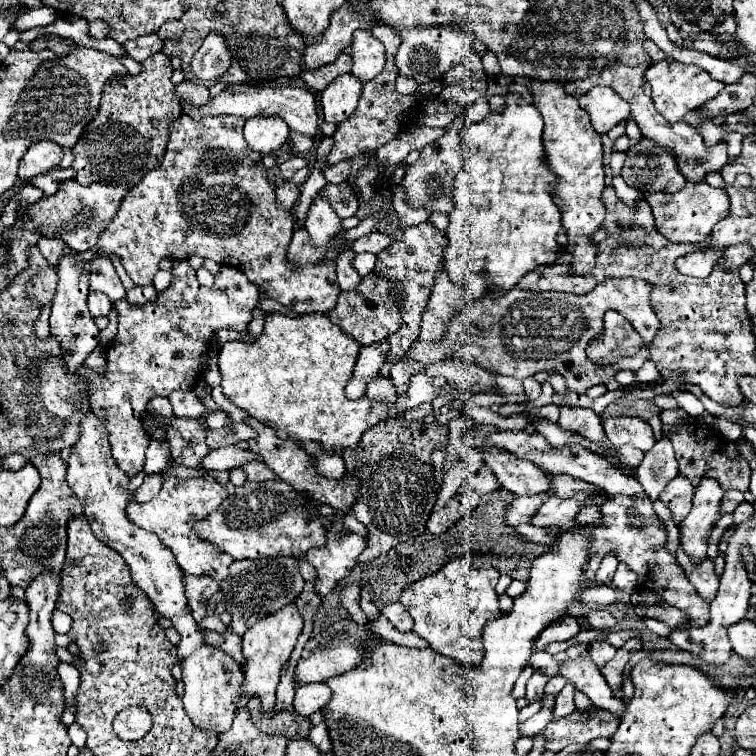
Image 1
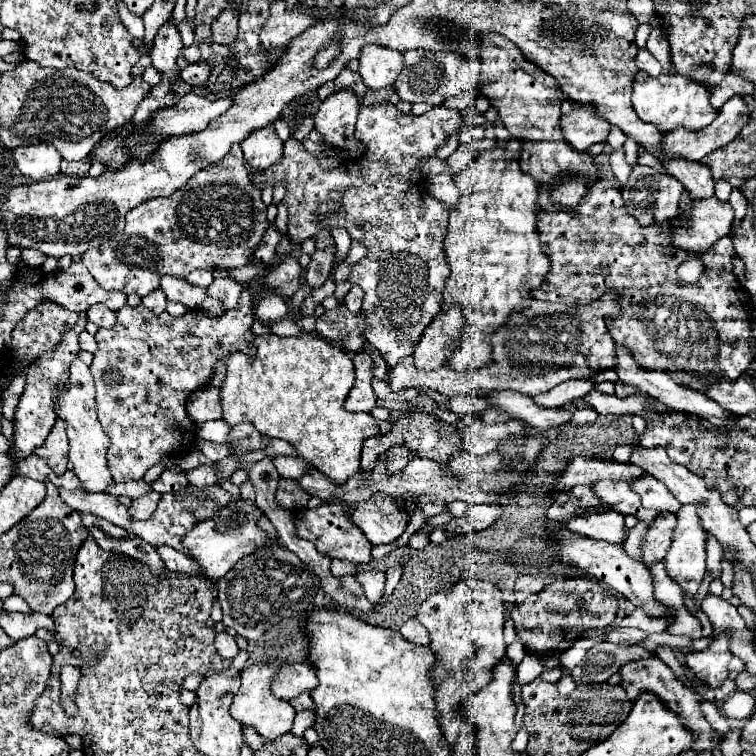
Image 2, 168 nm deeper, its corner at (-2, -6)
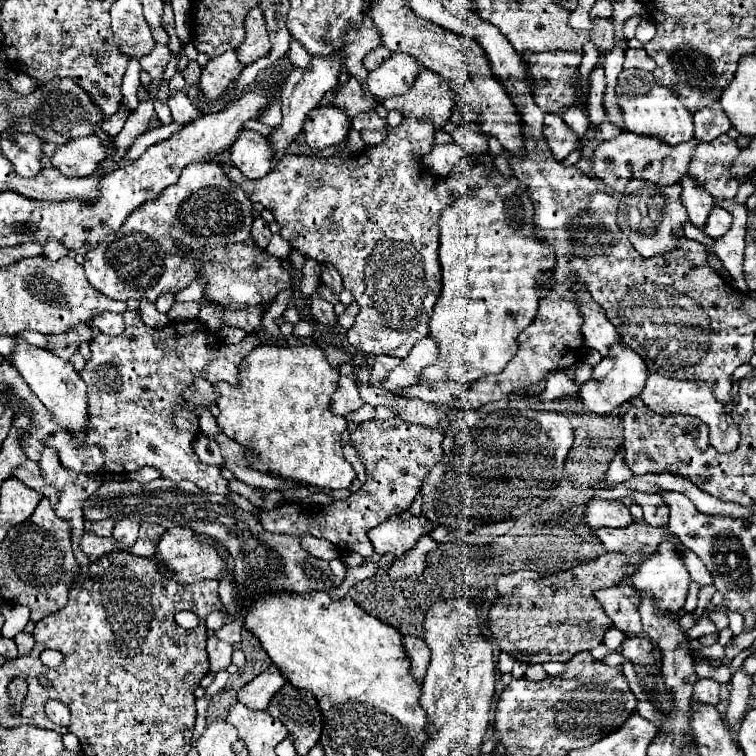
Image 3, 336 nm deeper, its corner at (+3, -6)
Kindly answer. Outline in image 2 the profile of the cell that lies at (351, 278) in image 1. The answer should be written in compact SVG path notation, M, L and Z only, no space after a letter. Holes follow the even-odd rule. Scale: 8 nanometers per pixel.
M352 284L350 292L348 292L346 298L344 298L344 304L346 304L346 308L348 308L350 312L360 312L360 308L362 308L362 298L364 298L362 288L360 288L358 284Z

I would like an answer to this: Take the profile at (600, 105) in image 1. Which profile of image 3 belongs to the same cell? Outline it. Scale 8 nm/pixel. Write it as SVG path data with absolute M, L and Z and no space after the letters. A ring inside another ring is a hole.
M545 114L543 138L547 140L547 146L557 160L565 160L567 154L573 152L579 144L577 134L563 122L559 114Z

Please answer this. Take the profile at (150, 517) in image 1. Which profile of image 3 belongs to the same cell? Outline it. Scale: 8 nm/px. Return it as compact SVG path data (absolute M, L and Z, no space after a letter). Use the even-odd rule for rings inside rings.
M29 460L29 462L21 464L17 470L13 470L13 476L19 478L25 486L41 492L43 496L51 500L53 506L57 504L57 490L53 490L53 486L47 486L47 484L45 484L45 480L41 478L41 470L39 466L37 466L37 462Z

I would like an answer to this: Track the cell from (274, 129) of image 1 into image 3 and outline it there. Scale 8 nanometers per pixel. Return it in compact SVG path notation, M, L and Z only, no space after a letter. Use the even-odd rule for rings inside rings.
M243 130L243 134L239 134L239 138L231 144L229 152L231 152L231 164L239 168L249 180L263 178L271 170L273 152L269 140L259 132Z

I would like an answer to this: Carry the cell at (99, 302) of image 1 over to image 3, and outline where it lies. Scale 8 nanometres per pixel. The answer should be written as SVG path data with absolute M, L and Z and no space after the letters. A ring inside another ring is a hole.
M103 312L103 314L99 314L97 318L93 318L93 324L95 324L103 334L109 334L109 336L119 336L119 334L123 334L123 330L125 330L123 316L121 316L121 314L113 314L113 312Z

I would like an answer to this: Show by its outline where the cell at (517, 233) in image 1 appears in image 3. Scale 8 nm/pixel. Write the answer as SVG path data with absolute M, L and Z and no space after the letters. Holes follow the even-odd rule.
M473 168L466 177L464 173L462 173L462 176L468 182L468 187L471 188L466 189L461 200L457 200L453 206L445 208L443 214L441 214L441 220L439 220L439 226L441 226L439 262L441 262L441 272L443 272L443 288L441 288L441 294L435 302L435 308L433 308L433 314L431 314L431 320L429 320L429 334L437 342L439 358L433 366L429 366L427 370L423 370L419 374L417 384L425 382L425 380L451 380L451 382L459 382L463 386L471 386L475 380L481 380L487 374L503 372L503 368L509 364L509 360L517 352L517 336L533 322L539 300L545 298L547 292L549 292L549 290L543 290L543 284L537 284L537 282L539 282L543 272L549 272L549 270L555 268L555 254L549 246L543 246L543 242L537 238L535 226L533 226L533 204L531 204L529 196L525 194L525 186L517 178L505 178L505 176L489 176L487 178L487 176L483 176L481 168Z

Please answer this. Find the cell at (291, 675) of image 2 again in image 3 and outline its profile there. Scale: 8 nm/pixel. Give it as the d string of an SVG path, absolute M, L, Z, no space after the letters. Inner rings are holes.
M269 666L259 676L255 676L249 684L245 684L237 692L237 702L247 706L249 710L265 710L269 706L269 698L285 684L285 676L279 674L277 666Z

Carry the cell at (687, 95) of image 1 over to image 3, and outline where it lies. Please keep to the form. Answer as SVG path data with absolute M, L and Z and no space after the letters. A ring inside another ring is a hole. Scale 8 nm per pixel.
M623 70L617 78L615 96L623 114L623 130L639 136L653 136L669 146L677 146L693 138L693 114L681 104L675 92L659 86L651 72Z

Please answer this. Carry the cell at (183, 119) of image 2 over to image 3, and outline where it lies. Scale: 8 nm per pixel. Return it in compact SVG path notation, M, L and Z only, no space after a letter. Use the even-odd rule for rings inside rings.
M91 134L57 146L51 164L65 176L91 176L107 154L113 154L113 144L103 146L99 138Z

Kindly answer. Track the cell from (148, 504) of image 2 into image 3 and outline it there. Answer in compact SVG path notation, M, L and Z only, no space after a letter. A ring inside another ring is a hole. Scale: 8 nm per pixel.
M129 518L117 522L113 528L113 540L117 540L119 550L129 552L133 542L137 540L137 532L139 532L139 522L133 522Z

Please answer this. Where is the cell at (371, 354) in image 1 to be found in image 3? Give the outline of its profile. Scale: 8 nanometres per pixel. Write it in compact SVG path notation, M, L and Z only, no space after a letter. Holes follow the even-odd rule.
M341 366L339 388L331 398L331 412L337 416L345 416L347 412L353 412L361 406L363 406L363 400L359 398L359 392L357 392L355 370L353 366Z

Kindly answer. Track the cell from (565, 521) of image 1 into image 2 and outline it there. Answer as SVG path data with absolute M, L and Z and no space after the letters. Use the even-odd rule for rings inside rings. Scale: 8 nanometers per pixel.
M584 510L582 514L572 516L566 526L586 538L606 540L620 544L624 540L624 516L616 510Z

